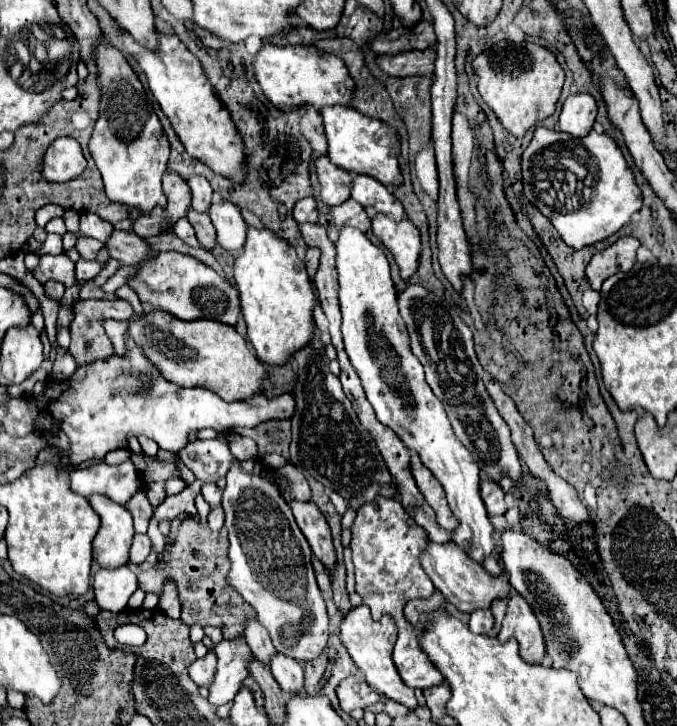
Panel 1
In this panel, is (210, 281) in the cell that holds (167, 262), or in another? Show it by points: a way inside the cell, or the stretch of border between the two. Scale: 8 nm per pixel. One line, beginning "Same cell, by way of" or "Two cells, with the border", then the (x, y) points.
Same cell, by way of (203, 276)

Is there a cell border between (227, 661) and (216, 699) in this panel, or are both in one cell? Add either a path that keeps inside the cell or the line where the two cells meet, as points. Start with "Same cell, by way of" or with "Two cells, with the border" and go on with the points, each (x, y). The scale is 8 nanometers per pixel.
Same cell, by way of (222, 678)

